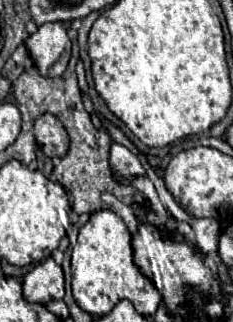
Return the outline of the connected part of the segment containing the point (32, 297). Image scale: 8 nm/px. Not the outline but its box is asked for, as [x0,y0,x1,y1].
[23,257,63,305]

